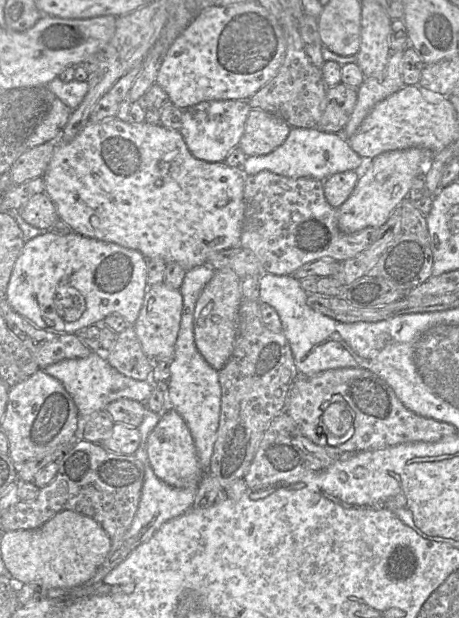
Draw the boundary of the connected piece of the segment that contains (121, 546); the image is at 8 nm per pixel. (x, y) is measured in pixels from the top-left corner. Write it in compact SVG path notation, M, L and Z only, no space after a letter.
M146 407L144 419L138 427L141 436L141 442L133 455L144 466L144 482L141 490L138 509L134 519L129 529L119 540L111 541L112 545L110 551L106 555L104 561L98 567L95 574L85 584L83 584L83 586L90 587L101 581L117 565L124 561L137 547L148 541L165 522L184 514L192 507L198 486L187 488L176 488L170 486L158 479L150 465L147 454L147 439L149 434L158 424L160 418L161 414L154 413Z

